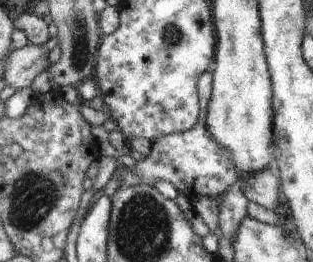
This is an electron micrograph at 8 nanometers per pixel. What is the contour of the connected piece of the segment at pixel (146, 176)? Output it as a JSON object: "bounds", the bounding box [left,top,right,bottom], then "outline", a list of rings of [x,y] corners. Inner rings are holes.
{"bounds":[117,69,238,205],"outline":[[[209,69],[197,82],[200,112],[197,123],[191,130],[184,132],[173,132],[154,140],[150,147],[150,153],[136,163],[135,171],[127,169],[118,163],[117,169],[124,168],[123,181],[120,186],[136,186],[147,184],[153,186],[157,180],[169,181],[173,183],[178,193],[183,193],[190,203],[193,204],[199,197],[212,197],[220,205],[220,195],[225,193],[229,187],[238,180],[238,173],[233,158],[226,152],[209,133],[206,115],[208,101],[212,94],[212,70]]]}

